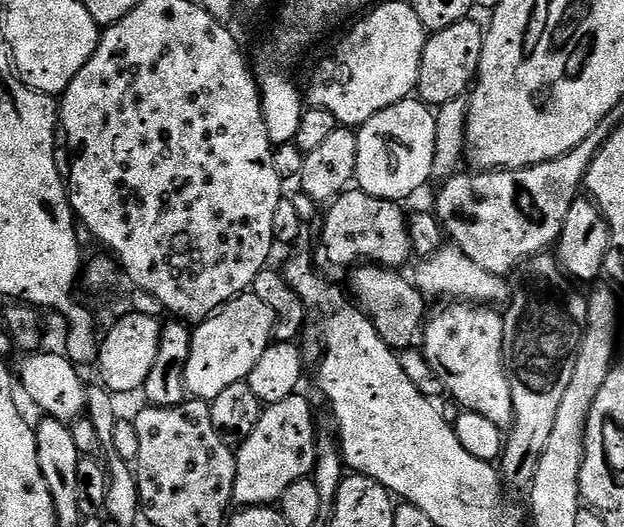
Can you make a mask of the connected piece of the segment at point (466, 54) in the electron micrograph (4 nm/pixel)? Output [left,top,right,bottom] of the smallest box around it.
[418,18,485,104]

